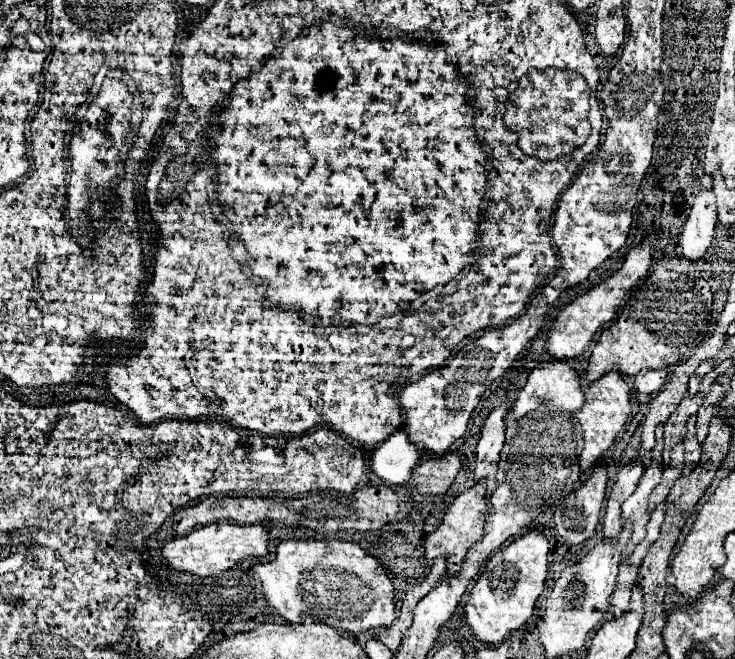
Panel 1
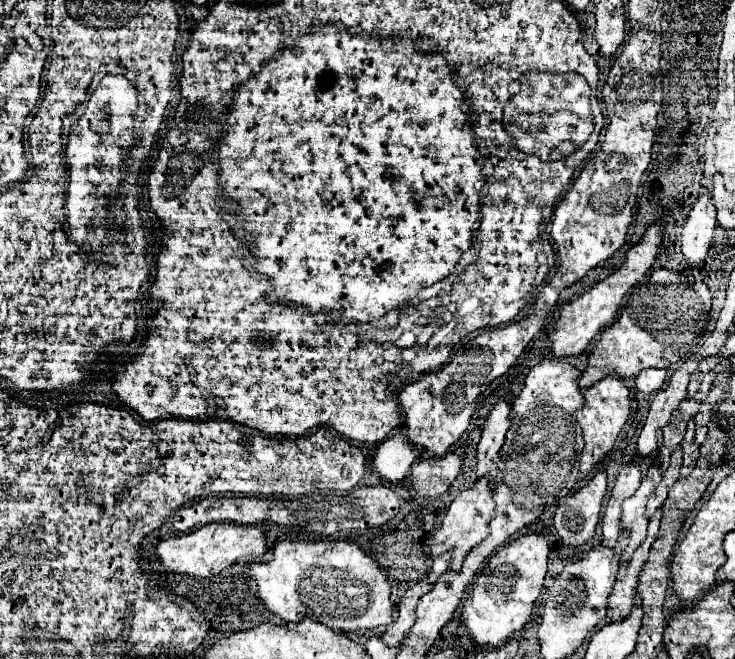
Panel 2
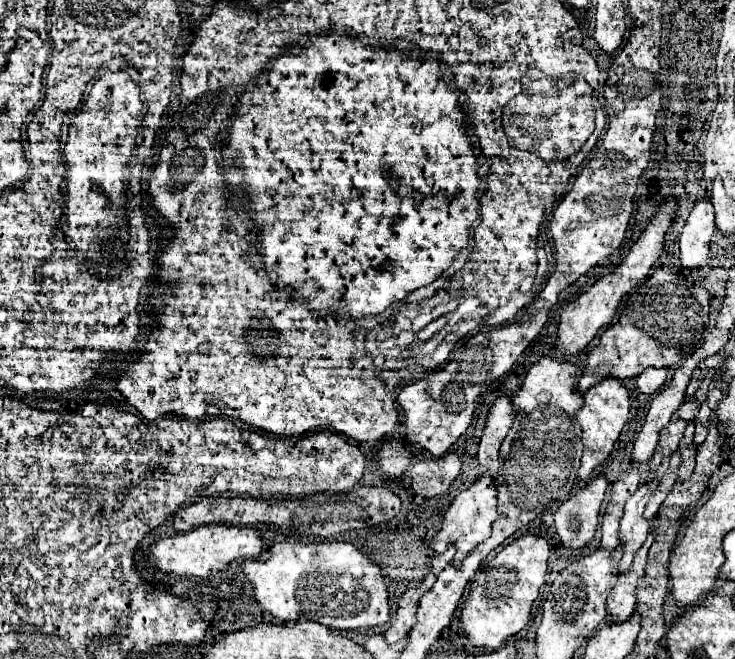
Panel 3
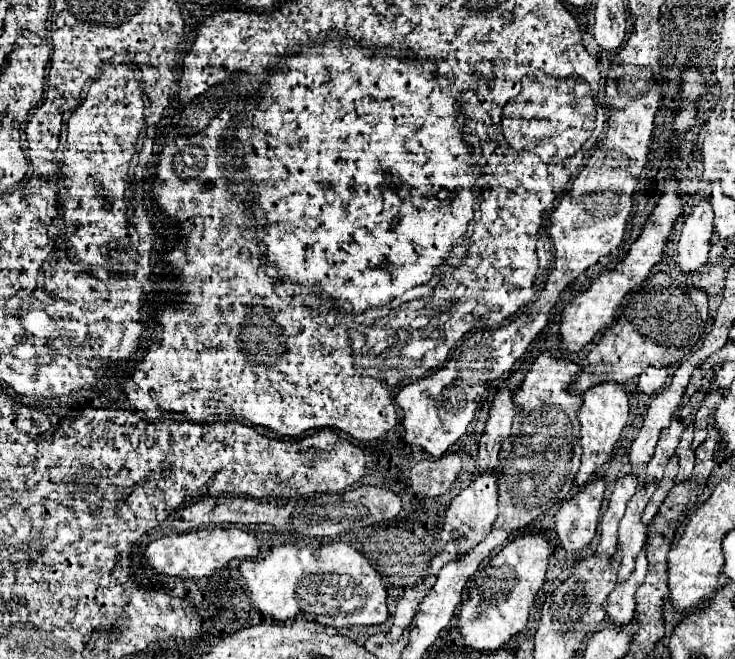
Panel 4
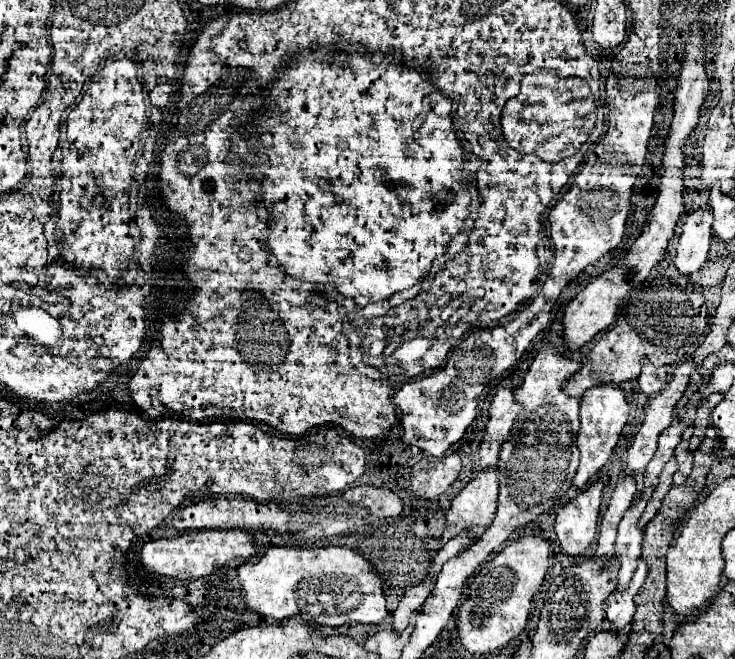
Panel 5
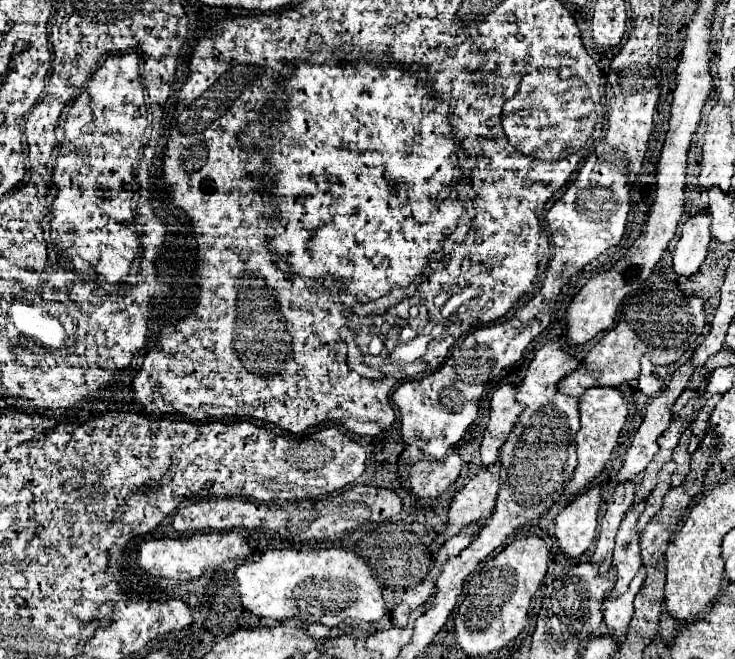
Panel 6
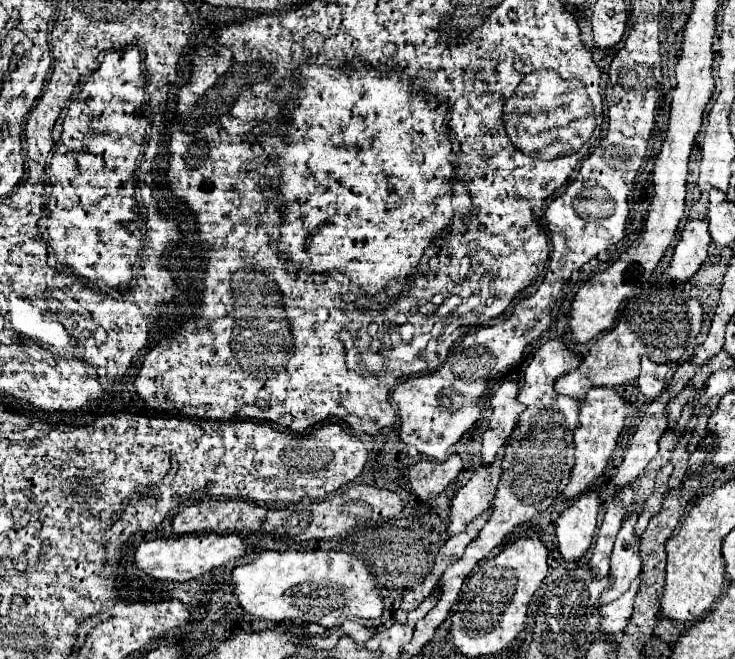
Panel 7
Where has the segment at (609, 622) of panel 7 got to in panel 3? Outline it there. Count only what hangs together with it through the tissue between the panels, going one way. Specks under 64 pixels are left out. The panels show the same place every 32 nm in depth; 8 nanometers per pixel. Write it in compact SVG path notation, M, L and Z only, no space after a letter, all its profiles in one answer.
M656 520L650 522L650 534L648 534L648 540L644 542L644 546L636 552L634 556L634 566L632 566L632 572L626 574L620 574L618 576L618 582L614 584L608 600L606 600L606 610L610 614L610 622L614 624L620 624L624 620L630 620L630 614L632 610L636 608L636 586L638 582L642 580L644 576L644 566L646 566L646 556L648 556L648 548L652 544L652 528L656 526Z

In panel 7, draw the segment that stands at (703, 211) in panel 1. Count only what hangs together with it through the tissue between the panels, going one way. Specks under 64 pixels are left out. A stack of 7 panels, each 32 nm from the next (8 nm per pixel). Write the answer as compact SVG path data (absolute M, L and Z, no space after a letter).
M698 218L686 222L686 226L680 232L680 240L672 252L672 262L668 266L668 274L676 282L690 280L702 266L706 258L706 250L710 244L708 234L708 220Z

